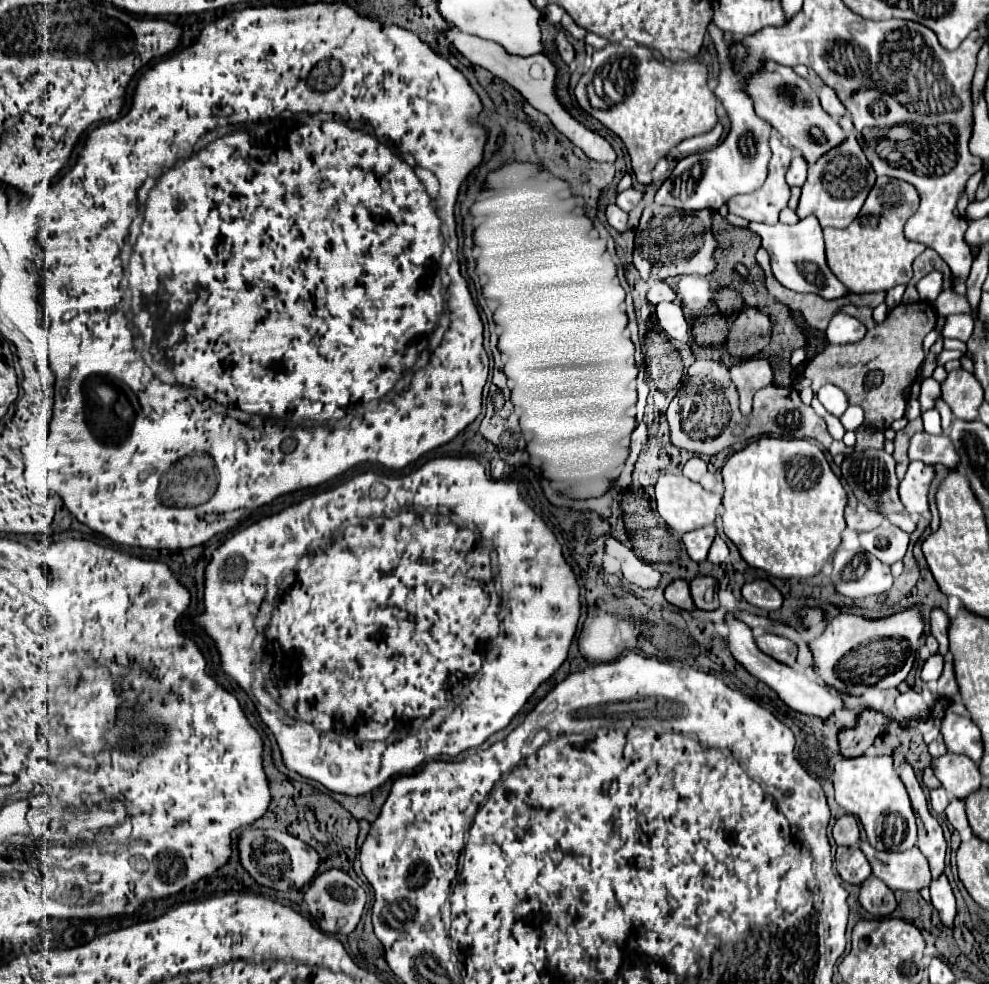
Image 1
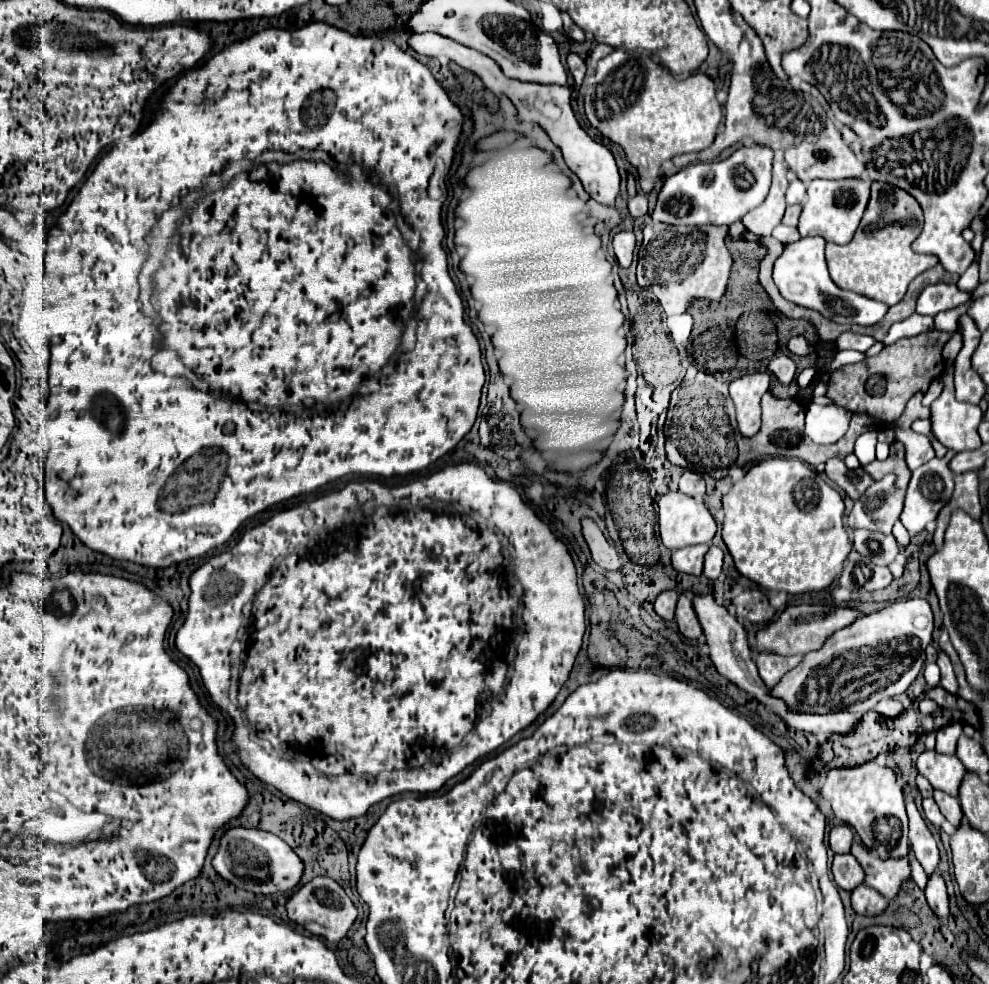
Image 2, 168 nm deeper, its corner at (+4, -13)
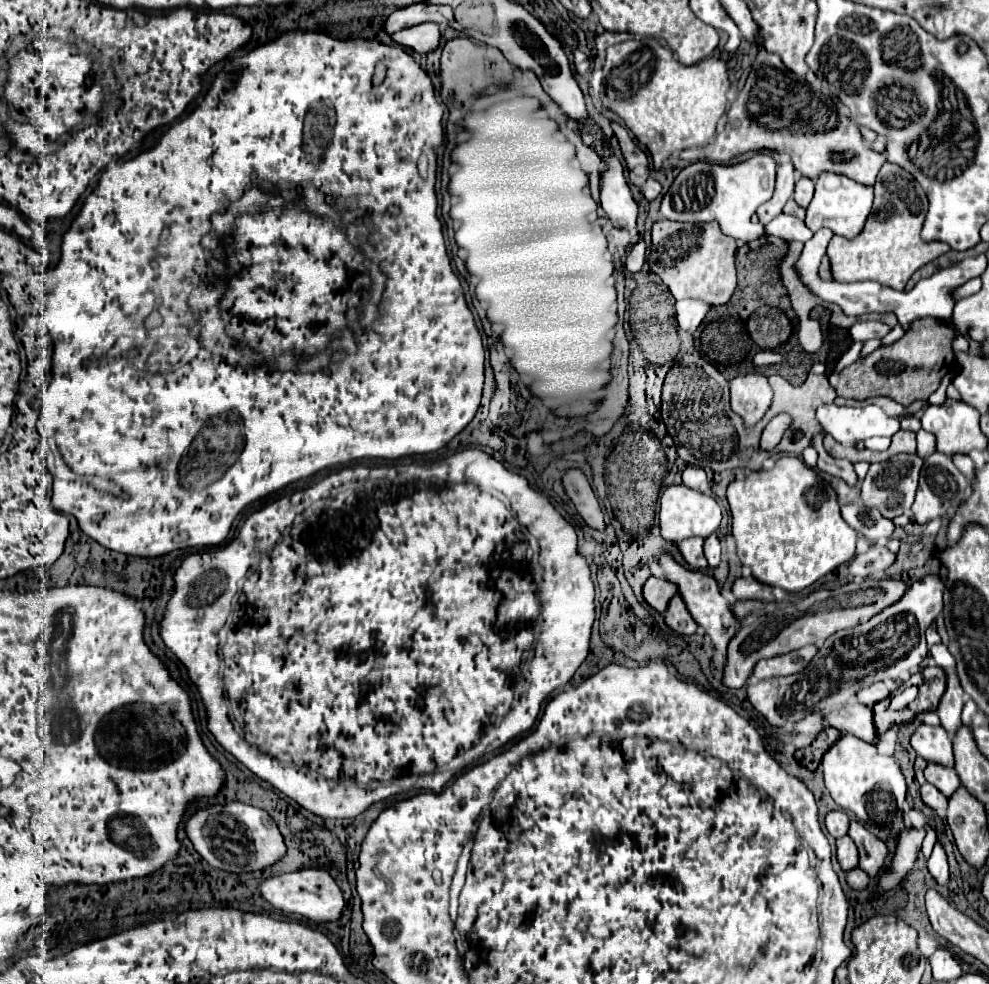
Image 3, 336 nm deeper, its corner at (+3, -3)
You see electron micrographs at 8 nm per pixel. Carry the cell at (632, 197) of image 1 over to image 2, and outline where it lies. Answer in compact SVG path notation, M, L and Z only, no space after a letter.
M636 194L634 198L630 198L628 202L628 210L632 214L632 218L640 218L648 212L648 198L644 194Z

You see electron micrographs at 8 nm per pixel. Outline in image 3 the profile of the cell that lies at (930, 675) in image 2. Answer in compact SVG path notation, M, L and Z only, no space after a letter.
M939 644L939 646L933 646L929 652L931 652L931 656L933 656L933 660L935 660L935 664L939 668L943 668L945 672L953 672L955 670L955 658L947 650L947 646Z

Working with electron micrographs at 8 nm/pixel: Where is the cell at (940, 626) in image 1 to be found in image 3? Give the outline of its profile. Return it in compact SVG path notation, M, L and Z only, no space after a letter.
M947 674L947 690L939 702L937 716L941 718L941 726L947 730L949 736L955 736L959 728L963 726L961 722L961 710L965 704L965 692L959 686L959 676L957 674Z

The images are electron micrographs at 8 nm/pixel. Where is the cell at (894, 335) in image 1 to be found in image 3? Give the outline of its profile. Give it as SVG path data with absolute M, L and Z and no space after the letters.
M919 318L913 322L903 338L883 346L869 356L859 358L855 364L847 366L839 374L831 374L829 382L835 388L837 396L865 400L871 396L889 396L899 404L911 404L913 400L927 400L931 392L937 390L941 378L953 366L953 340L955 332L937 322L935 318Z

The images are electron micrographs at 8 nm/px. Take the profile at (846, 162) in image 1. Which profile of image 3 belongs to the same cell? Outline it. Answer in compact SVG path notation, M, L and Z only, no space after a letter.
M827 172L827 174L821 174L815 182L815 194L807 208L805 224L813 232L817 232L821 228L829 228L839 236L853 238L863 230L863 224L871 212L871 204L873 204L873 188L871 186L863 186L847 176Z

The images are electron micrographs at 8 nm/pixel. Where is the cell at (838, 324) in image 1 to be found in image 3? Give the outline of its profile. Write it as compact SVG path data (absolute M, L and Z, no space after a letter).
M859 320L849 328L849 334L857 342L867 342L871 338L883 338L891 328L877 320Z

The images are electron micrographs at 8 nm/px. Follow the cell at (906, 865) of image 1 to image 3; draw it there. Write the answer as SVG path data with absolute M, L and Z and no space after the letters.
M851 822L851 828L849 828L849 836L851 840L857 844L859 848L859 866L871 876L875 878L883 864L885 864L885 858L889 856L889 850L885 846L885 842L881 842L875 834L871 834L869 830L865 830L859 822Z

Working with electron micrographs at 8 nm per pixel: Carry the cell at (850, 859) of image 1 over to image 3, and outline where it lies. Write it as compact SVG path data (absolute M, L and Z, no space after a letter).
M843 836L843 838L837 840L837 860L839 860L843 872L849 872L849 870L859 866L857 846L849 836Z

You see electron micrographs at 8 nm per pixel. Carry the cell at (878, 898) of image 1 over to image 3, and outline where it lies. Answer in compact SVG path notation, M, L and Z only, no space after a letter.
M853 868L851 872L847 872L847 884L853 890L865 890L869 886L869 876L861 868Z

